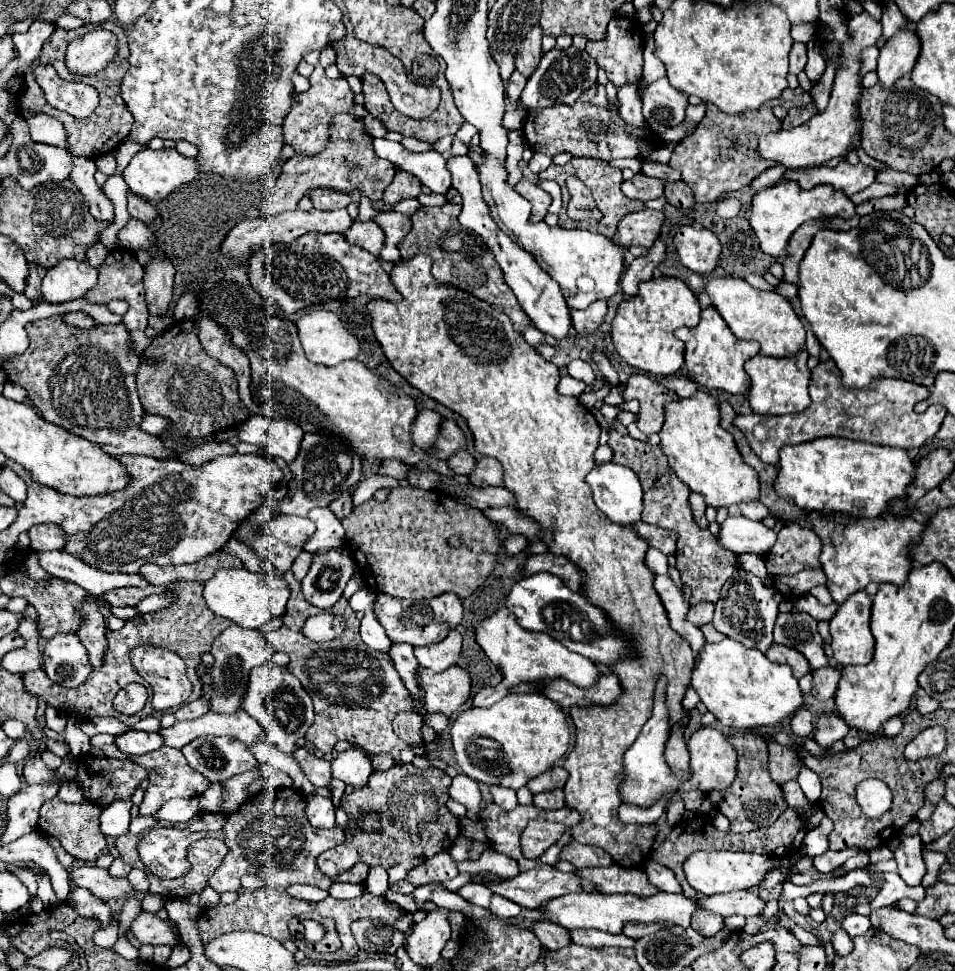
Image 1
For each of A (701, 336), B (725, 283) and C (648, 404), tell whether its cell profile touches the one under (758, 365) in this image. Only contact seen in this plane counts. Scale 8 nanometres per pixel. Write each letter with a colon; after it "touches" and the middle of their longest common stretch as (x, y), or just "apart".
A: touches (747, 372)
B: touches (781, 357)
C: apart

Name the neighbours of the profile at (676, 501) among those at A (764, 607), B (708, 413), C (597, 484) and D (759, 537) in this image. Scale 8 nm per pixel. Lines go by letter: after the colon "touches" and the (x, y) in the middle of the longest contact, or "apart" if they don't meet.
A: touches (723, 584)
B: touches (667, 460)
C: touches (639, 482)
D: touches (725, 546)

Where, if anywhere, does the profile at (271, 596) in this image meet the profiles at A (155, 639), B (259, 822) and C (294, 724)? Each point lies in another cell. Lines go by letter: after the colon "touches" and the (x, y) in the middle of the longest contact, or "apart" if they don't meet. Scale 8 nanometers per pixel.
A: touches (211, 610)
B: apart
C: apart

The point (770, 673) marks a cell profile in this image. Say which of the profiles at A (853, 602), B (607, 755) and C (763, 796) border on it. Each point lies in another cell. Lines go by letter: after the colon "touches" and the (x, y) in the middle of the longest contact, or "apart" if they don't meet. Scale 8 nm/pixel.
A: apart
B: touches (690, 676)
C: touches (739, 731)

